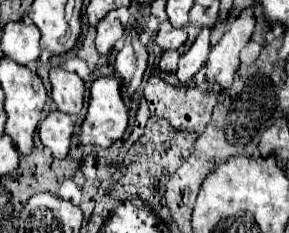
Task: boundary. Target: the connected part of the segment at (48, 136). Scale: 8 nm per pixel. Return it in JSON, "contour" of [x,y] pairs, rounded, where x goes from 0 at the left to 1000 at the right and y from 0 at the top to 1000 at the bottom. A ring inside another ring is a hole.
{"contour":[[[215,476],[166,485],[166,502],[145,511],[138,545],[131,545],[131,588],[138,588],[145,622],[166,631],[180,648],[180,665],[201,682],[228,674],[228,657],[242,639],[249,571],[256,571],[256,519],[242,494],[215,485]]]}

